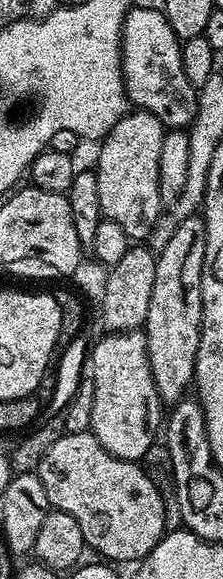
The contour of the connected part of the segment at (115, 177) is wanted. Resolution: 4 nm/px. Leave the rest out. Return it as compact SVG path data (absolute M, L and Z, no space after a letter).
M130 111L115 125L109 126L106 136L100 141L102 150L98 153L96 187L100 190L102 216L105 220L117 223L124 230L124 235L128 235L134 243L145 242L163 216L164 206L160 199L160 143L163 132L163 123L156 119L156 115Z

